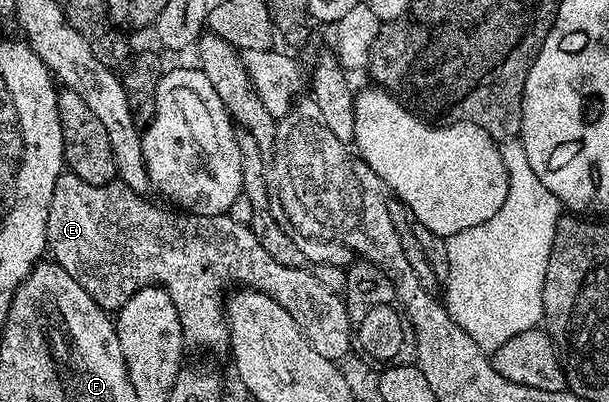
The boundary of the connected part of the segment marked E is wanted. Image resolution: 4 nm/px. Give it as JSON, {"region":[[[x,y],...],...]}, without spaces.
{"region":[[[65,172],[61,174],[58,184],[54,184],[54,196],[50,200],[50,216],[48,217],[48,248],[51,261],[57,262],[102,309],[119,312],[132,296],[147,286],[162,286],[167,290],[170,300],[174,300],[174,308],[178,308],[178,316],[182,324],[184,341],[192,346],[225,345],[226,338],[220,334],[196,334],[196,318],[204,326],[221,325],[222,298],[220,302],[220,285],[223,282],[237,282],[235,285],[250,290],[262,290],[266,296],[278,300],[290,316],[294,316],[294,324],[310,340],[320,355],[333,360],[341,360],[353,349],[352,325],[348,319],[348,307],[337,291],[323,286],[312,274],[311,269],[299,266],[278,264],[266,248],[254,236],[251,225],[235,222],[228,214],[202,216],[180,212],[177,218],[151,206],[145,197],[131,190],[125,182],[113,180],[104,186],[95,186],[82,180],[77,174]]]}

